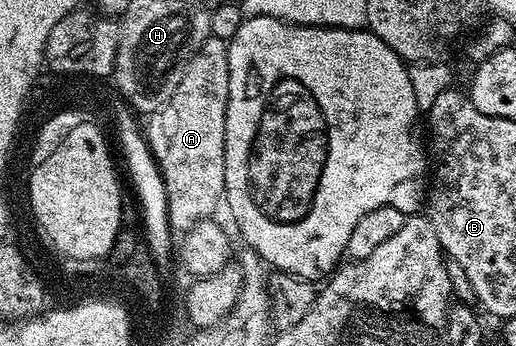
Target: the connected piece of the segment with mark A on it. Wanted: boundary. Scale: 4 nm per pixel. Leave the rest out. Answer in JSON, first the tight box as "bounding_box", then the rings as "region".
{"bounding_box":[144,36,229,235],"region":[[[210,36],[195,51],[191,63],[179,79],[179,87],[167,99],[163,107],[148,114],[144,122],[144,136],[150,151],[157,161],[158,171],[166,185],[169,204],[169,228],[184,235],[191,227],[214,216],[217,204],[222,204],[225,196],[225,124],[227,123],[227,91],[229,90],[229,46],[221,38]]]}

